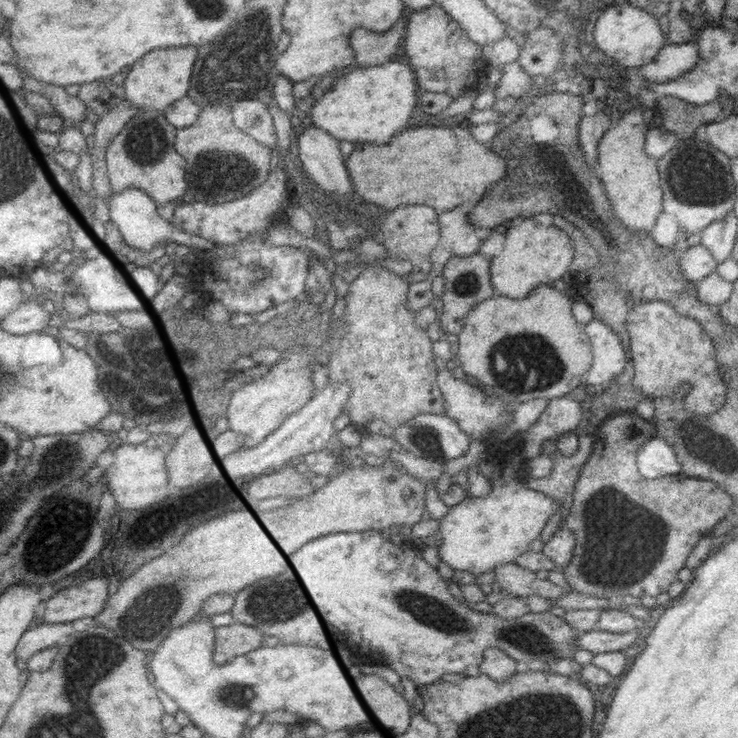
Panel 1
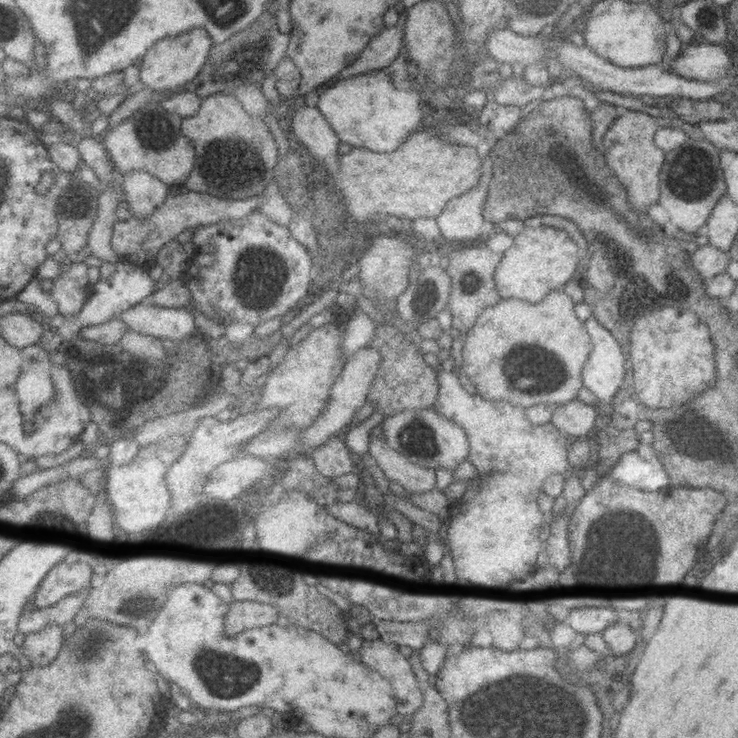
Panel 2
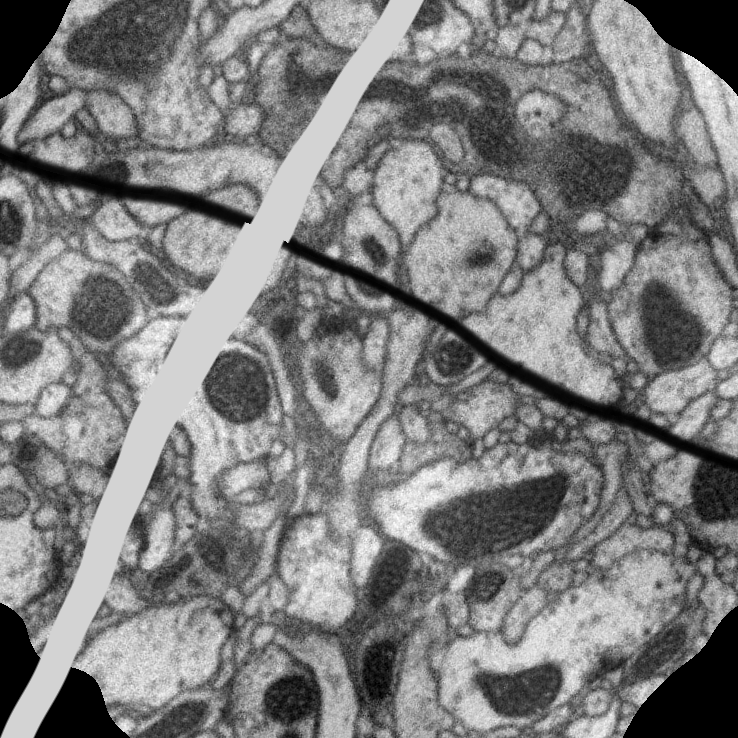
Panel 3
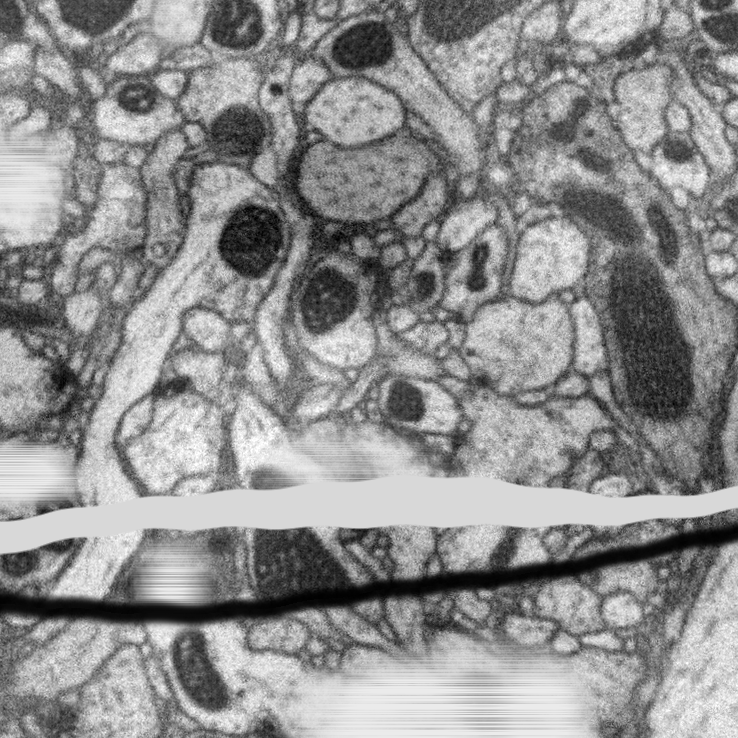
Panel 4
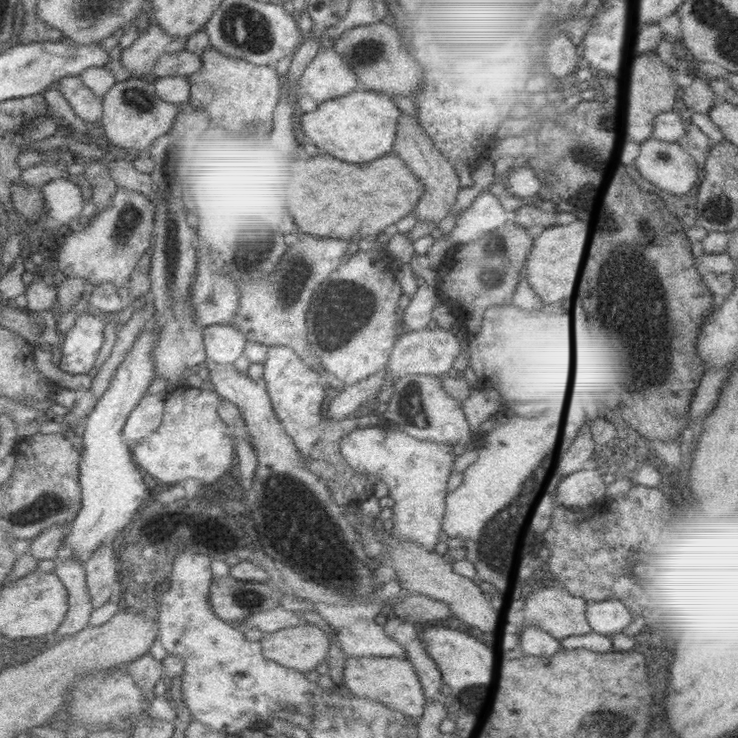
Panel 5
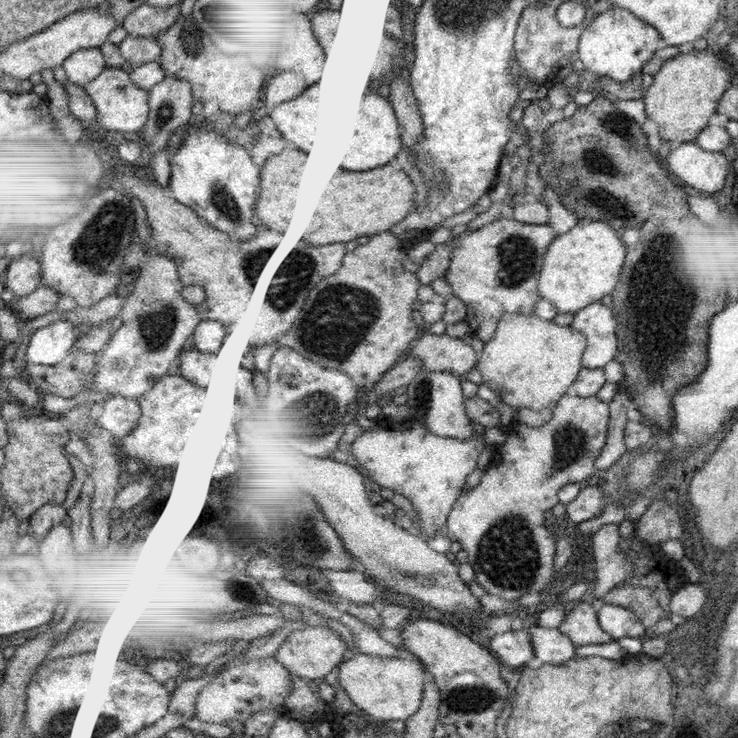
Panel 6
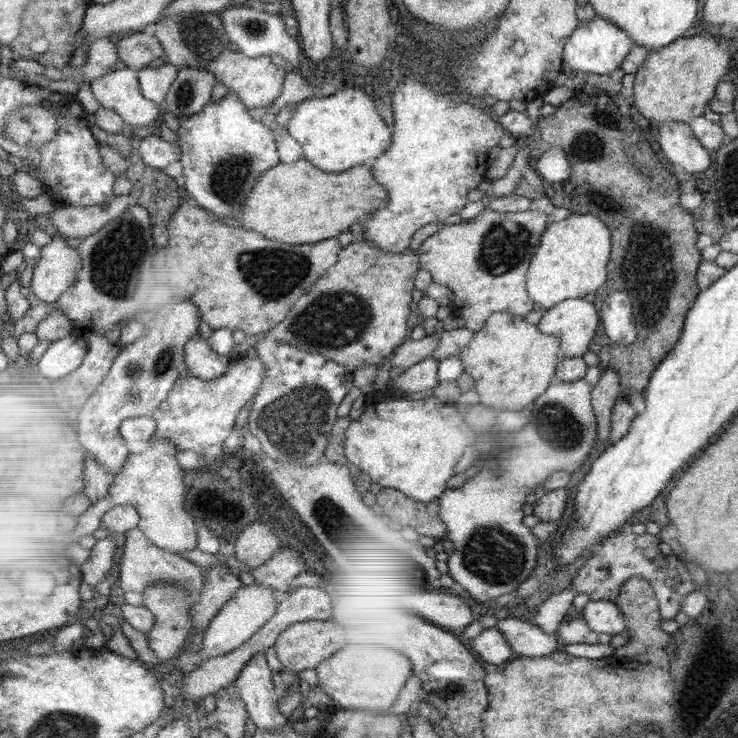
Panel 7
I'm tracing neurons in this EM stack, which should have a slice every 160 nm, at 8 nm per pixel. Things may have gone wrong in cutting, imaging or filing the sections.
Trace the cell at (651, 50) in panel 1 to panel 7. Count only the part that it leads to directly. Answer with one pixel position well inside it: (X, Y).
(597, 48)

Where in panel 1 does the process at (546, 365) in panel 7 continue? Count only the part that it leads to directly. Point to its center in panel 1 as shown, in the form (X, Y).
(532, 348)

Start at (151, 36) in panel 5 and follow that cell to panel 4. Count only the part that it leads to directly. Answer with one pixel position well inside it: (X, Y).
(145, 51)

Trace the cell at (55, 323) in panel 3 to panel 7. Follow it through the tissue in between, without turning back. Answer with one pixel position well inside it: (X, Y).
(198, 41)

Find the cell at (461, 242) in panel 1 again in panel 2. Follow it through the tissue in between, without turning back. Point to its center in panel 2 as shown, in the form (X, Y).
(461, 221)

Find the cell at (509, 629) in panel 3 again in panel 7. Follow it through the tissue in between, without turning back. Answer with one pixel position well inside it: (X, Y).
(304, 646)

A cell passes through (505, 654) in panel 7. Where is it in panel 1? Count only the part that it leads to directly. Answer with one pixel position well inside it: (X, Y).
(595, 642)

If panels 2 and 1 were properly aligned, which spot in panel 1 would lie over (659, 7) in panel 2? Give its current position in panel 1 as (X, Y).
(657, 7)

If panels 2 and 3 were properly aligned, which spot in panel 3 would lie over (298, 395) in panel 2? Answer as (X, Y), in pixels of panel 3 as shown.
(355, 427)

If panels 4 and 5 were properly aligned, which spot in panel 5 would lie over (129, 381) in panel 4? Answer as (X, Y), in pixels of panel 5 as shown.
(134, 386)

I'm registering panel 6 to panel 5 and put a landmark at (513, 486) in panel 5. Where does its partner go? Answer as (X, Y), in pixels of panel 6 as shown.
(517, 489)

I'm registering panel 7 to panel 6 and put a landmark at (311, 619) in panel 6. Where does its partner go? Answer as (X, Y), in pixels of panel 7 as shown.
(296, 613)

